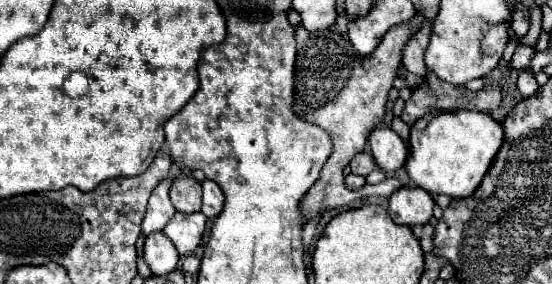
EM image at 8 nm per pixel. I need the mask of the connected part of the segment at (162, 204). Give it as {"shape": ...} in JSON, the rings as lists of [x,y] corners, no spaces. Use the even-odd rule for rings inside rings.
{"shape":[[[168,177],[164,181],[160,181],[160,185],[152,191],[150,195],[150,201],[148,201],[148,211],[146,211],[146,217],[142,221],[142,233],[148,235],[148,233],[154,233],[154,231],[162,231],[164,225],[174,217],[176,209],[170,201],[170,187],[172,187],[174,179]]]}

